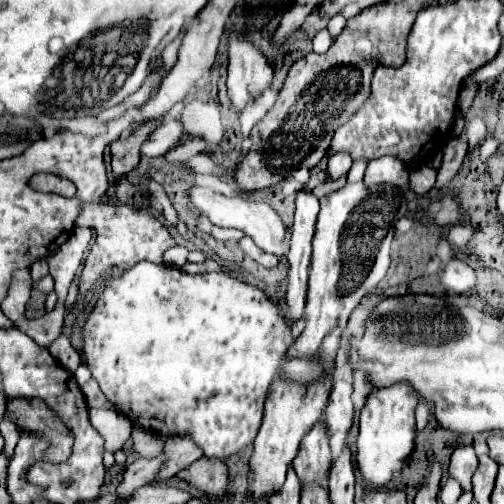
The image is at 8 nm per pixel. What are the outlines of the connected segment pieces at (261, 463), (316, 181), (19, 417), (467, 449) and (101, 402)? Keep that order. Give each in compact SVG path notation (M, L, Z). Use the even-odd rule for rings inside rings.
M331 376L325 380L319 380L317 384L285 384L285 380L279 380L273 384L267 402L265 402L265 418L261 424L261 430L255 438L255 450L249 460L249 488L251 488L251 498L253 500L263 500L269 498L281 484L285 482L285 474L297 456L297 448L303 440L303 436L323 418L323 410L327 406L327 396L329 396L329 384Z
M325 155L321 160L321 164L317 164L315 168L311 168L311 170L309 170L309 172L311 172L311 176L309 176L307 184L303 186L303 192L313 192L313 188L315 188L315 186L319 186L319 184L327 182L327 162L328 157Z
M11 398L3 418L15 420L19 432L37 432L37 436L45 436L45 440L49 440L47 462L65 462L69 458L73 436L43 400Z
M459 446L451 454L449 476L455 478L463 490L471 490L471 478L475 470L477 470L477 454L473 446Z
M89 380L83 388L83 394L87 398L87 404L89 408L111 408L111 402L105 398L105 394L99 390L97 382L95 380Z

